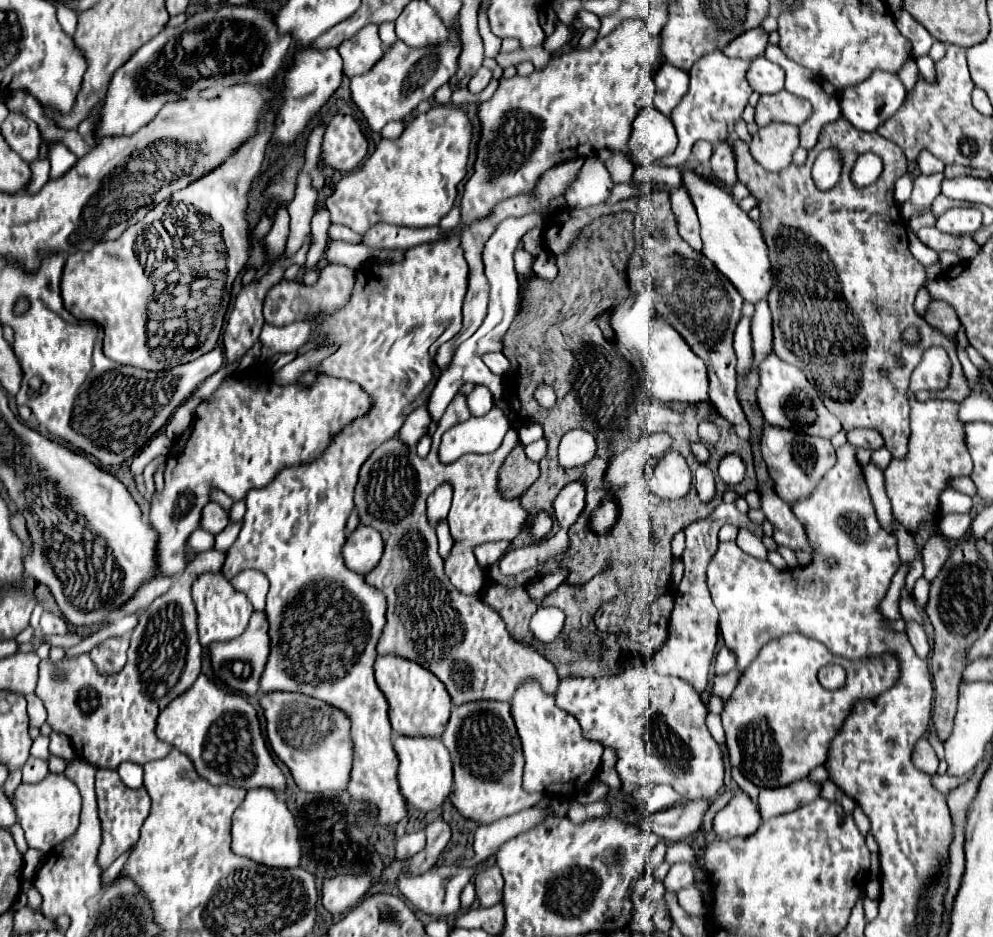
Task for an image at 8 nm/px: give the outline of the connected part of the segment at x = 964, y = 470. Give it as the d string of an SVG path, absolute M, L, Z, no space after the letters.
M913 399L910 400L910 436L909 436L909 453L907 453L907 457L903 459L903 461L891 461L889 463L889 467L884 471L884 481L885 487L887 487L887 497L891 499L891 511L893 511L893 517L907 529L907 531L915 531L917 529L917 525L919 523L923 523L923 521L927 521L927 519L935 519L937 517L937 511L939 511L939 495L941 495L941 491L945 489L945 481L949 479L949 477L961 477L961 475L971 475L971 467L973 467L973 463L971 463L971 455L969 455L969 451L967 451L967 443L965 443L965 423L959 419L959 409L955 409L955 403L953 401L943 401L943 399L930 399L927 402L920 403Z

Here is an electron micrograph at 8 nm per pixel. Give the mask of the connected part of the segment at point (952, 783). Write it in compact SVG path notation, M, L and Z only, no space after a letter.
M933 775L933 787L937 789L937 791L941 791L943 795L947 795L949 791L953 791L955 787L959 787L961 783L963 783L965 779L957 779L957 777L949 777L949 775Z

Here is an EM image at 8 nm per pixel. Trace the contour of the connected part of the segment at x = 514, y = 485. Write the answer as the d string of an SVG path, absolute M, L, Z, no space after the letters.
M523 445L515 447L503 461L497 475L497 487L505 499L517 499L539 477L539 465L523 455Z

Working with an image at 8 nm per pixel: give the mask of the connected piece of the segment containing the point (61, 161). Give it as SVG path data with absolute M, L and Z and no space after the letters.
M55 145L55 149L49 151L49 163L51 163L49 177L55 179L55 177L67 173L75 165L75 159L77 157L65 145Z

